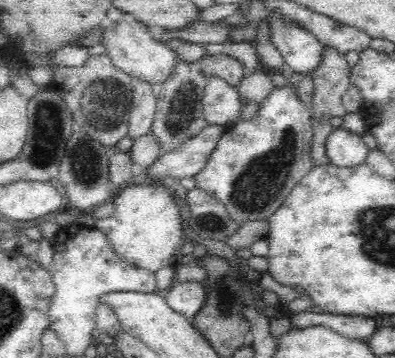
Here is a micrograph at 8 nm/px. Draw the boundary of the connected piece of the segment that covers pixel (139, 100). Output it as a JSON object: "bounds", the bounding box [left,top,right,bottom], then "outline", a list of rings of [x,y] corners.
{"bounds":[126,77,157,140],"outline":[[[130,77],[130,80],[133,85],[133,97],[129,108],[129,120],[126,123],[127,136],[135,140],[151,130],[156,111],[157,90],[138,77]]]}

